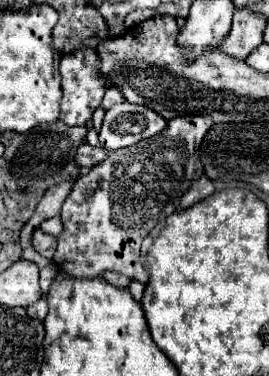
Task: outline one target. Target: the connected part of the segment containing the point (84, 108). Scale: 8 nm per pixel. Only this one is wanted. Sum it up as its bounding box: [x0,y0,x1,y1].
[59,48,107,126]

